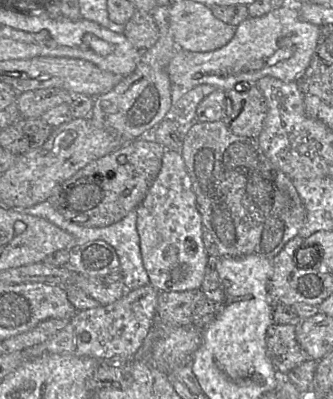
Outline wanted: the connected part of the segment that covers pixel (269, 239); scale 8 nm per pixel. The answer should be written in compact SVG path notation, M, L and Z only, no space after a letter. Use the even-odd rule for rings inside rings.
M222 121L197 122L186 133L180 153L182 154L187 173L191 178L197 209L202 218L202 224L211 234L217 245L220 257L239 258L247 255L261 255L271 260L280 253L291 239L298 235L305 223L306 209L291 179L265 156L257 138L235 135Z

